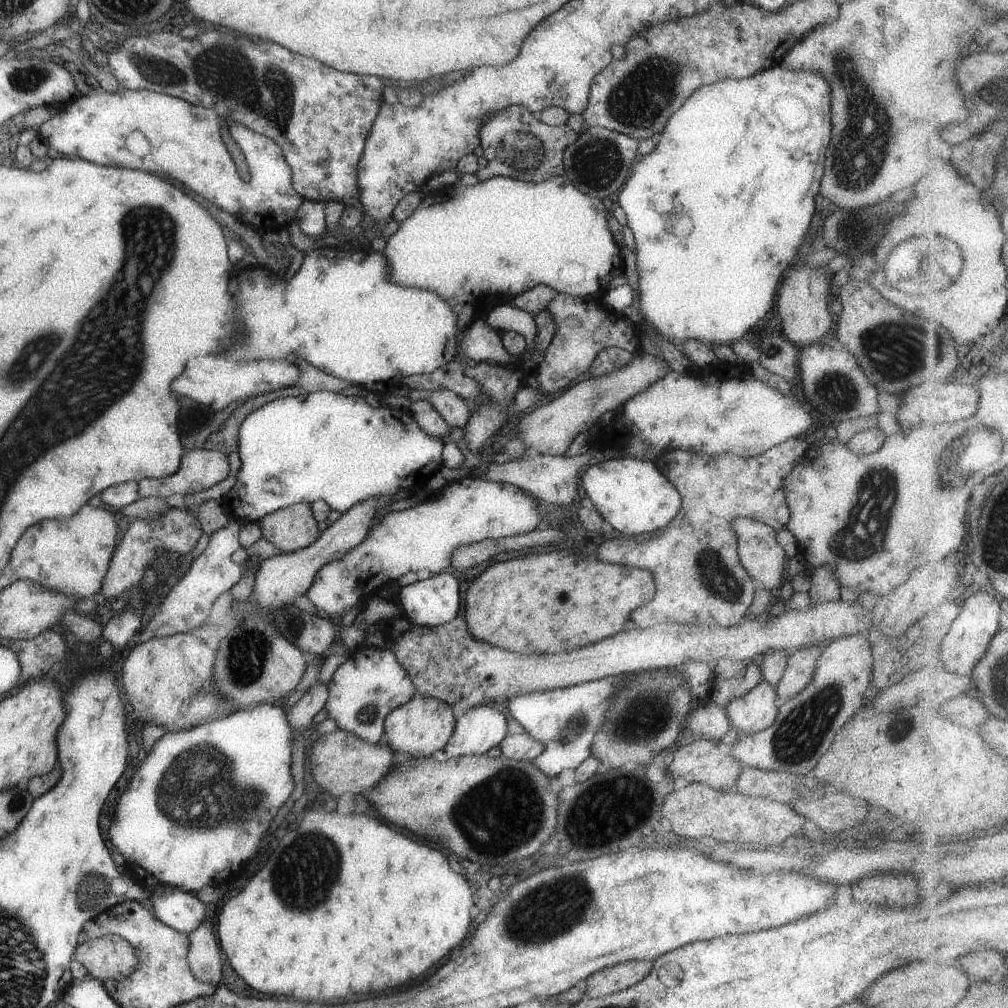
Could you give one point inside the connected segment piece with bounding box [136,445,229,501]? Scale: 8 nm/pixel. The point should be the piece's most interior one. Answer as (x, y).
(200, 468)

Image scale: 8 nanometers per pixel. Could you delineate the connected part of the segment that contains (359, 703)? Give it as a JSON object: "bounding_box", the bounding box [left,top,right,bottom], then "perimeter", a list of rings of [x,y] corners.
{"bounding_box":[324,644,415,744],"perimeter":[[[361,644],[340,666],[336,666],[332,675],[326,681],[328,697],[324,704],[327,718],[333,720],[337,729],[343,729],[361,738],[369,744],[375,744],[384,740],[383,721],[388,712],[407,702],[415,692],[413,683],[405,669],[397,662],[393,651],[385,648],[375,648],[367,644]]]}

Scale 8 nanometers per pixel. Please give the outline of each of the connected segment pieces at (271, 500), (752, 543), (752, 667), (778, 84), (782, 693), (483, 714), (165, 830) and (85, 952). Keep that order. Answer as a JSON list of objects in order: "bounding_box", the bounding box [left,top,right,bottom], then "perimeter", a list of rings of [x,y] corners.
[{"bounding_box":[224,391,444,523],"perimeter":[[[315,391],[312,393],[302,393],[297,398],[279,398],[273,400],[265,406],[261,406],[259,410],[251,412],[239,426],[239,446],[237,452],[240,458],[239,470],[235,475],[235,482],[230,488],[227,499],[224,500],[224,513],[233,520],[238,520],[241,523],[258,521],[270,512],[285,508],[293,503],[301,502],[302,500],[308,503],[312,501],[323,501],[330,510],[344,513],[353,504],[361,502],[366,498],[377,495],[407,495],[415,493],[426,488],[429,476],[437,472],[442,466],[441,449],[444,441],[429,436],[423,432],[419,425],[412,417],[410,410],[401,409],[399,407],[388,407],[384,404],[378,404],[376,408],[371,408],[369,404],[365,404],[361,398],[357,396],[341,396],[337,392]]]},{"bounding_box":[730,517,787,591],"perimeter":[[[747,517],[733,518],[730,527],[736,536],[736,549],[744,571],[757,586],[761,586],[763,589],[769,591],[772,588],[780,588],[784,582],[787,556],[784,555],[781,546],[775,541],[776,530],[765,523]]]},{"bounding_box":[707,662,762,707],"perimeter":[[[759,662],[751,663],[746,668],[743,676],[731,679],[715,679],[710,686],[707,700],[713,701],[720,707],[725,706],[731,699],[740,697],[748,690],[751,690],[762,679]]]},{"bounding_box":[617,65,830,347],"perimeter":[[[775,65],[774,67],[766,68],[761,72],[755,73],[754,75],[742,78],[742,79],[723,79],[710,85],[703,85],[699,88],[696,88],[690,95],[687,100],[667,119],[663,130],[660,132],[660,141],[655,145],[655,148],[646,155],[640,156],[632,166],[631,174],[628,176],[628,179],[624,182],[624,185],[617,192],[617,204],[623,208],[625,216],[627,216],[627,226],[631,228],[633,232],[633,238],[635,238],[635,264],[637,264],[637,276],[639,276],[639,306],[635,305],[638,311],[638,314],[642,317],[641,324],[644,324],[645,321],[652,324],[657,328],[658,333],[663,336],[667,342],[670,342],[675,346],[679,347],[680,342],[683,339],[695,339],[695,340],[707,340],[709,344],[729,344],[733,342],[735,338],[739,340],[743,334],[745,334],[749,329],[756,324],[756,322],[762,318],[771,308],[773,304],[773,296],[775,296],[775,290],[777,290],[777,284],[783,279],[785,269],[793,266],[795,262],[798,261],[800,249],[805,246],[803,240],[805,240],[804,234],[809,223],[812,222],[813,210],[815,210],[815,201],[813,197],[818,194],[818,188],[820,185],[820,180],[822,174],[824,173],[824,156],[825,151],[830,139],[830,84],[825,77],[822,77],[821,73],[817,71],[806,71],[806,70],[789,70],[782,69]]]},{"bounding_box":[775,645,822,707],"perimeter":[[[819,645],[803,646],[789,653],[785,670],[775,686],[777,707],[809,684],[822,648]]]},{"bounding_box":[442,705,508,758],"perimeter":[[[481,705],[465,711],[456,719],[453,732],[442,750],[445,758],[485,754],[508,734],[505,722],[499,707]]]},{"bounding_box":[109,702,293,892],"perimeter":[[[273,702],[241,708],[190,729],[160,736],[123,788],[109,826],[109,840],[133,874],[129,877],[135,882],[139,878],[155,880],[157,884],[189,892],[221,883],[229,886],[229,880],[244,870],[245,864],[258,852],[269,822],[293,790],[289,764],[291,728],[282,707]]]},{"bounding_box":[72,935,138,982],"perimeter":[[[117,935],[85,940],[75,947],[72,958],[86,968],[88,976],[103,982],[123,980],[138,963],[133,947]]]}]

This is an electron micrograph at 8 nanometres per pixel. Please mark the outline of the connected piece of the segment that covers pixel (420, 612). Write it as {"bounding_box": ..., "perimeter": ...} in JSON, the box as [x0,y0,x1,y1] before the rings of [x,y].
{"bounding_box":[398,570,457,627],"perimeter":[[[446,570],[398,590],[399,602],[408,623],[426,627],[439,626],[457,614],[457,593],[457,580]]]}

